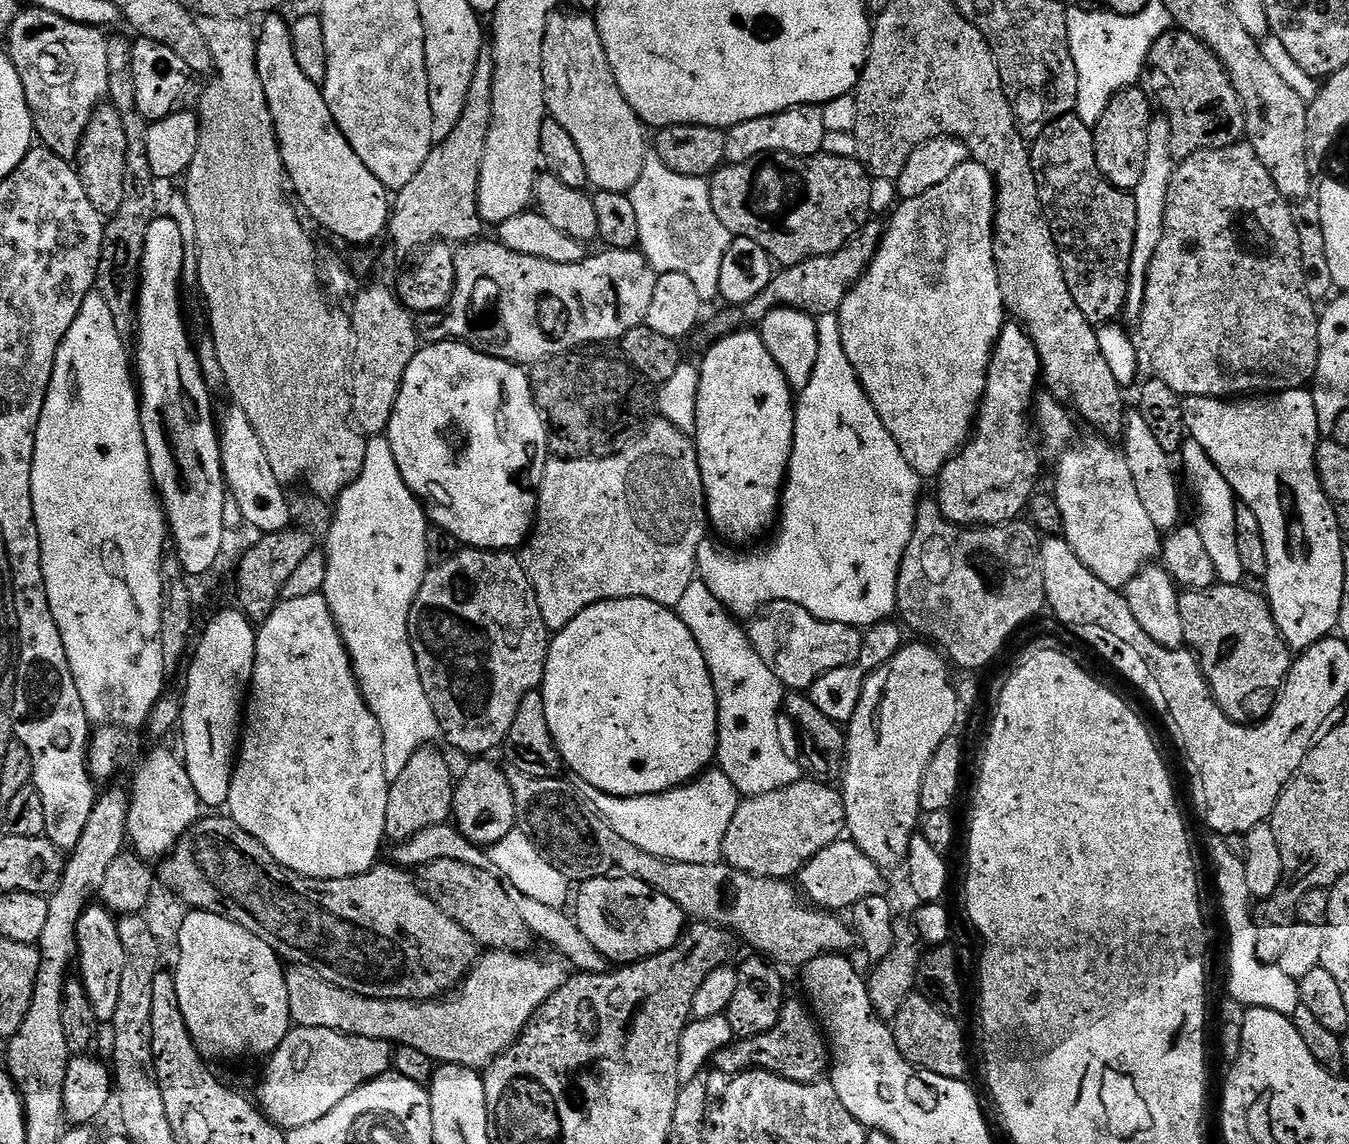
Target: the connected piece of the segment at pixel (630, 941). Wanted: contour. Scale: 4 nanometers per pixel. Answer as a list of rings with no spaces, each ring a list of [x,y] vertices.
[[[594,878],[585,880],[579,885],[580,893],[575,893],[576,912],[574,919],[576,925],[594,942],[594,946],[616,966],[627,966],[635,964],[638,960],[648,960],[652,956],[657,956],[660,952],[665,952],[680,943],[685,935],[686,917],[683,910],[669,898],[664,892],[655,892],[646,882],[635,880],[634,878]]]

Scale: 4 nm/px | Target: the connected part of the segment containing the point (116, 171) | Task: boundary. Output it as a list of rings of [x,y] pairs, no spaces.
[[[111,103],[101,104],[82,134],[74,167],[80,173],[82,190],[86,190],[86,198],[90,198],[94,210],[98,210],[102,217],[111,218],[118,210],[118,206],[122,206],[122,174],[126,170],[127,149],[126,130],[122,126],[118,110],[112,107]]]

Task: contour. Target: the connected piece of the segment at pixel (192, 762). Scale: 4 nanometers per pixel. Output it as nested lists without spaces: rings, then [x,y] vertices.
[[[239,610],[220,612],[205,626],[201,636],[199,633],[198,643],[190,656],[192,665],[188,668],[188,685],[184,688],[184,696],[182,695],[178,728],[179,731],[184,731],[182,759],[190,774],[190,782],[194,782],[194,790],[200,803],[208,810],[223,809],[228,803],[232,770],[238,759],[242,739],[242,721],[246,716],[246,697],[250,692],[252,671],[256,665],[256,633],[253,621],[243,612]]]

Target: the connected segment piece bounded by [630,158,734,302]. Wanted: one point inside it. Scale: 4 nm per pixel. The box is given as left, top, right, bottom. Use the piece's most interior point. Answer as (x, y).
(679, 232)

